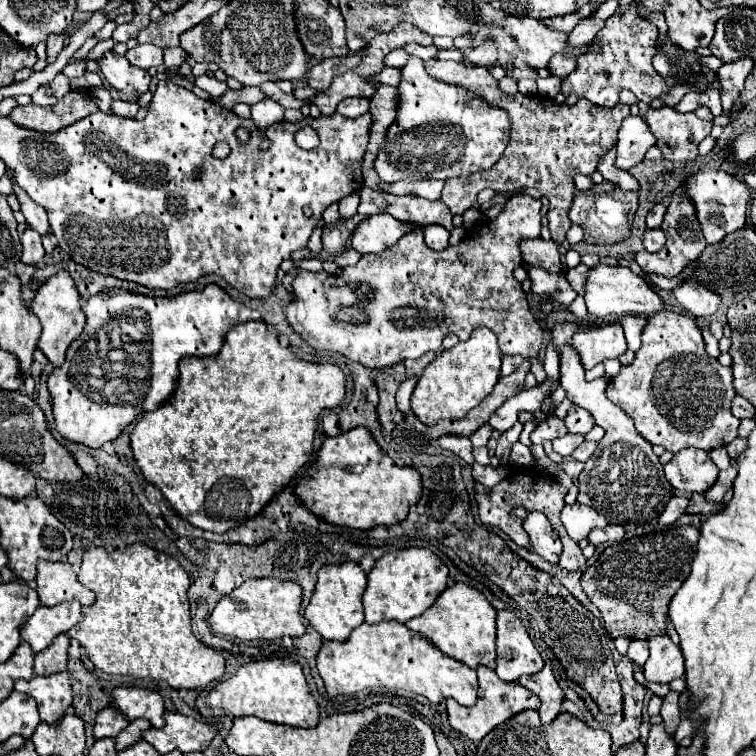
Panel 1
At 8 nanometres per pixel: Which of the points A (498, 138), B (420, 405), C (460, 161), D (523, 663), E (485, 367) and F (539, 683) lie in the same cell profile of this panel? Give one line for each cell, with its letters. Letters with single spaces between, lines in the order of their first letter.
A C
B E
D
F

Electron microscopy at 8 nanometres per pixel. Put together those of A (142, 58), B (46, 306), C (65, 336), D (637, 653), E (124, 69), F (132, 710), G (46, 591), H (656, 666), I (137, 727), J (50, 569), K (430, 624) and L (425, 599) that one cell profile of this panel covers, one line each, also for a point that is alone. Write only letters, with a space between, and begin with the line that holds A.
A
B C
D
E
F
G J
H
I
K
L

